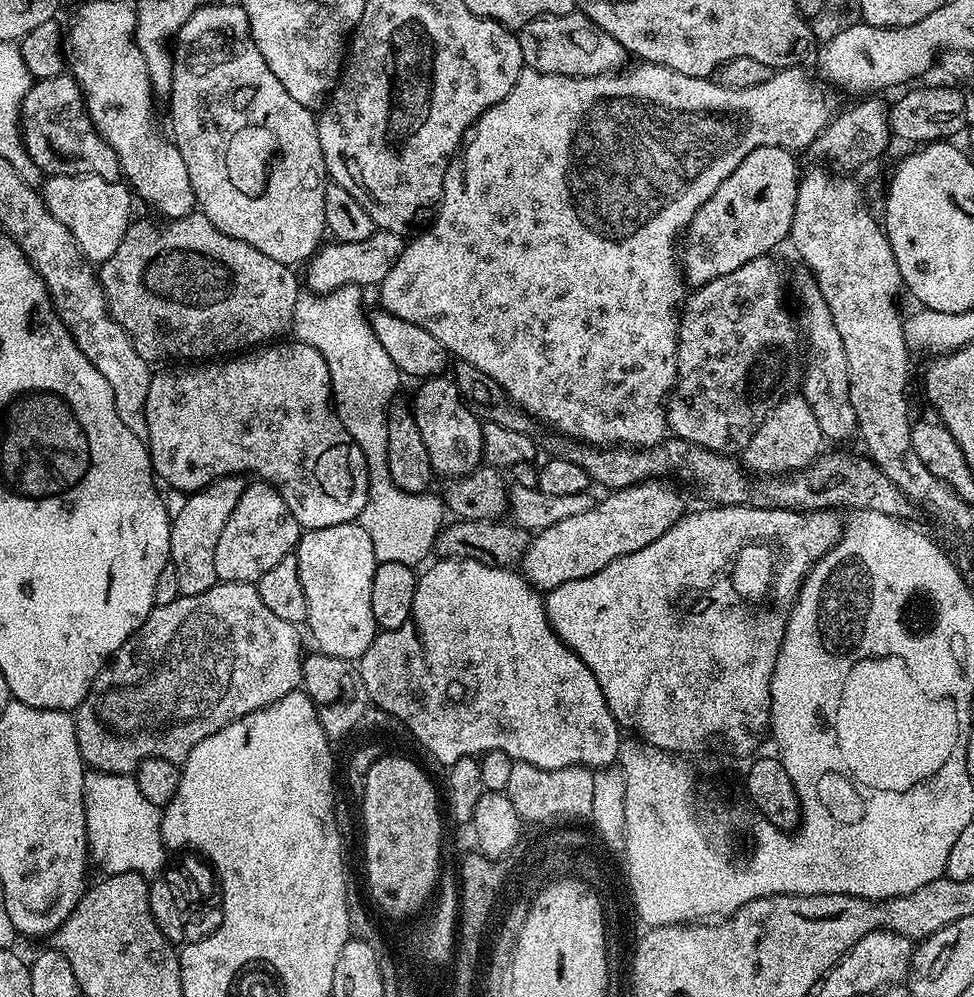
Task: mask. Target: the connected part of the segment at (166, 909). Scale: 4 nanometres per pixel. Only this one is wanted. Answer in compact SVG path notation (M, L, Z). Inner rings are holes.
M192 859L196 860L180 860L176 868L165 867L148 885L150 914L154 914L158 930L162 930L164 937L176 946L201 940L211 934L220 922L222 901L217 881L203 859Z

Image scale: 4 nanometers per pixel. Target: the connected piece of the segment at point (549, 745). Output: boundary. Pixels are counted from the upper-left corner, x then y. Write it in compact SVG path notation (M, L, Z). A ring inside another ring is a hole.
M440 558L436 562L437 564L429 563L423 569L425 572L419 573L410 618L406 618L402 626L381 631L374 642L370 642L370 650L366 650L366 654L358 661L360 677L368 691L369 701L392 716L393 721L402 716L404 722L412 725L415 731L410 735L411 739L416 742L424 740L420 748L424 752L432 748L432 752L436 752L434 760L437 765L451 766L454 762L476 758L490 750L502 750L502 754L506 754L513 762L523 762L546 770L558 770L566 766L599 770L615 765L616 755L620 752L621 726L610 712L610 706L606 704L606 698L602 694L602 686L598 686L598 678L592 673L590 666L586 666L586 662L582 662L582 658L578 658L574 650L564 645L550 626L544 609L544 596L519 571L511 567L496 567L495 564L486 564L480 560Z

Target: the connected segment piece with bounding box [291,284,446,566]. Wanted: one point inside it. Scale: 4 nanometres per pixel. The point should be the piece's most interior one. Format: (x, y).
(403, 525)

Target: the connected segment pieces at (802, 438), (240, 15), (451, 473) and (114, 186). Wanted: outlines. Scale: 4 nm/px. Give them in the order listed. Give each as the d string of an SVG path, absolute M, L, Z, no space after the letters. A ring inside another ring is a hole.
M792 394L772 407L770 414L758 426L754 438L744 447L742 463L749 472L765 477L799 472L822 455L826 438L814 418L814 410L799 395Z
M210 2L202 6L182 26L182 30L174 37L174 51L172 52L172 132L171 139L174 141L178 154L182 154L182 162L186 162L186 170L190 173L190 186L194 186L194 194L199 211L203 212L222 234L230 234L230 238L238 238L254 250L262 250L274 262L282 262L289 266L303 265L312 259L321 247L326 236L324 223L326 222L326 186L330 183L330 177L326 170L326 162L322 158L322 142L318 142L318 116L315 111L286 94L286 86L274 78L270 66L266 66L266 58L258 54L258 46L254 46L254 38L250 30L250 22L246 18L244 8L239 3L216 4Z
M447 375L433 376L421 384L424 385L410 400L410 407L418 431L422 433L422 442L426 442L426 454L430 454L433 473L443 478L469 476L475 468L481 467L484 459L480 429L482 421L466 406L455 379Z
M94 174L85 176L49 175L42 184L44 205L70 230L74 242L87 260L102 262L118 250L118 242L126 234L128 225L134 219L132 213L133 193L127 183L120 180L98 178Z

